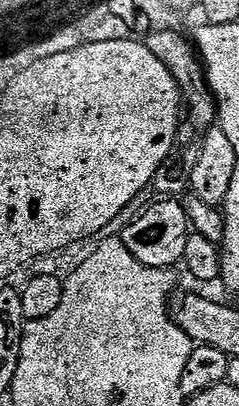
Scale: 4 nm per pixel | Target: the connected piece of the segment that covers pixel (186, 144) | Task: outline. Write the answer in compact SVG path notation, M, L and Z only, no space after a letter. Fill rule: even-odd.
M155 32L151 37L146 37L145 43L149 50L153 50L153 54L157 54L157 58L161 58L161 62L165 62L165 66L170 70L177 82L179 95L183 98L183 113L179 122L179 136L175 140L176 149L172 152L171 157L163 163L161 170L157 170L153 185L154 191L159 191L158 195L160 197L167 198L172 194L179 194L175 192L181 191L182 188L186 189L190 185L193 166L197 166L199 145L203 137L206 136L207 131L216 127L217 124L217 101L215 95L211 92L211 88L207 85L207 70L203 66L203 60L199 56L199 50L188 37L186 40L179 32Z

